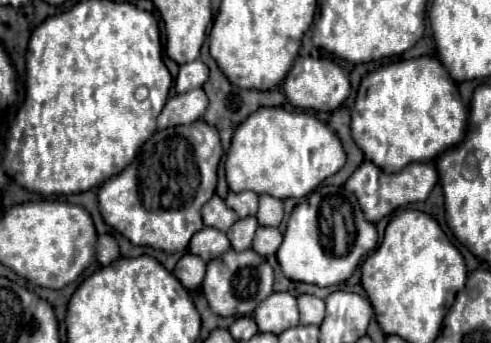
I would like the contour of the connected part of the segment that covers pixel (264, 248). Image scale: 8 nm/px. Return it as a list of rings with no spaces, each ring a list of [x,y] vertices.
[[[260,226],[260,228],[256,230],[252,250],[260,252],[260,256],[272,256],[272,254],[276,254],[276,250],[280,248],[282,238],[284,238],[284,236],[282,236],[282,232],[280,232],[278,228]]]

